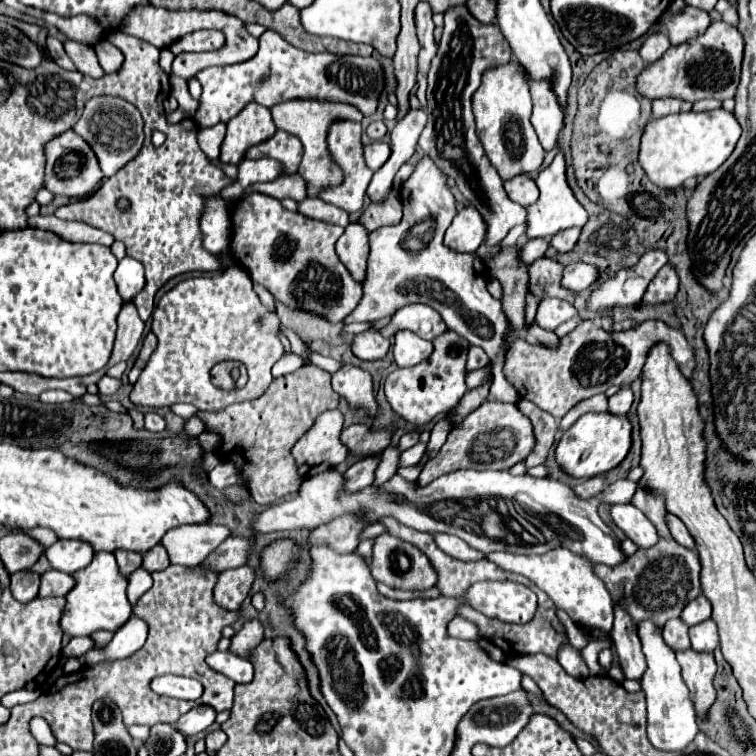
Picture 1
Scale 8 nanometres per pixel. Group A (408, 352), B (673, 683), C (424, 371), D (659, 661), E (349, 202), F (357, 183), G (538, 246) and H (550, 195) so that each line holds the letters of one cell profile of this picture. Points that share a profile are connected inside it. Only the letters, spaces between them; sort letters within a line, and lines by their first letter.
A
B D
C
E F
G
H

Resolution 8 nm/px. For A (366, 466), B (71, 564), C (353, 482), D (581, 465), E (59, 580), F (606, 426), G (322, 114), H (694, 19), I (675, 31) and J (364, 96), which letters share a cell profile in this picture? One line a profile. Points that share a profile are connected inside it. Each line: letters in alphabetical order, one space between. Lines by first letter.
A C
B
D F
E
G
H I
J

